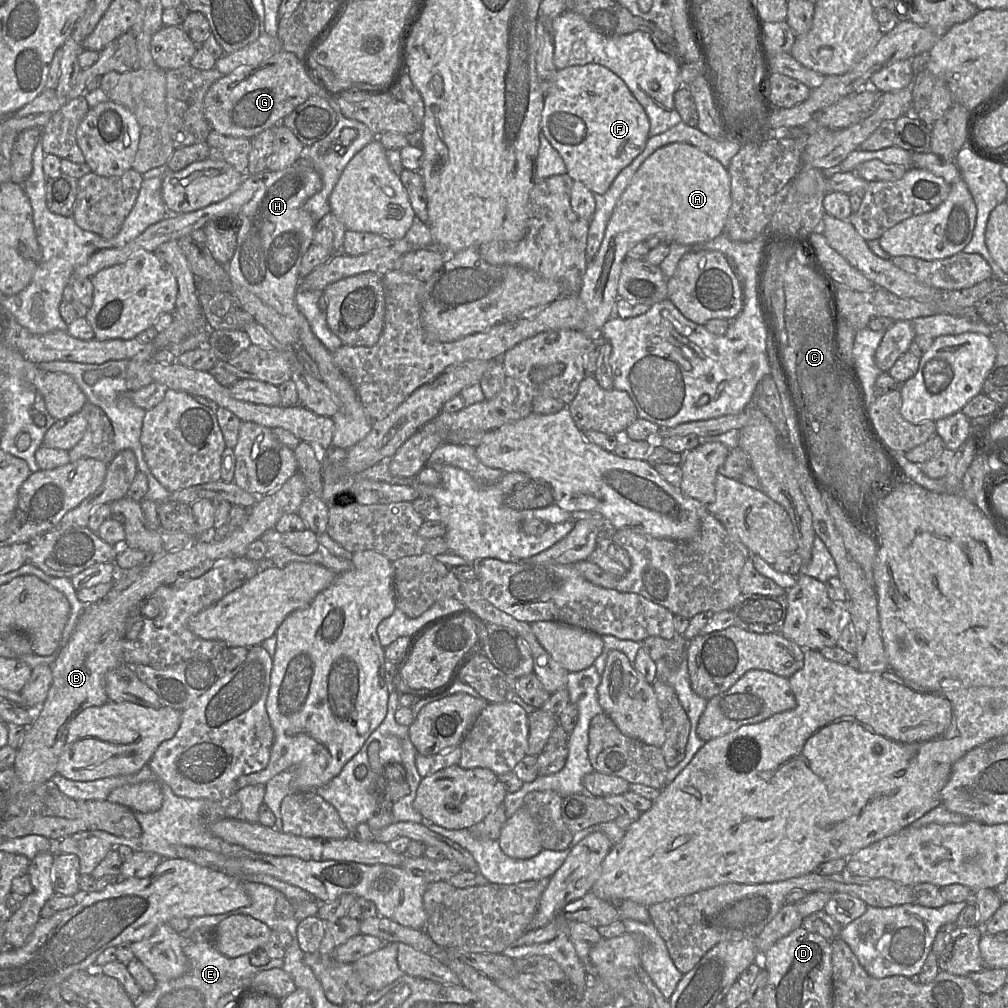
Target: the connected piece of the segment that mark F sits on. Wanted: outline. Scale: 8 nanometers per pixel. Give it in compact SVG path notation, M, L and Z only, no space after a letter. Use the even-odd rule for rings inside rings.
M588 63L558 70L554 83L545 95L541 132L563 158L567 174L582 182L592 193L604 194L617 175L645 148L650 122L642 105L625 82L606 67Z

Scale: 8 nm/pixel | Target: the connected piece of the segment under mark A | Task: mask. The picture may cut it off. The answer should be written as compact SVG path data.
M671 143L652 153L620 197L601 246L587 265L578 295L587 315L579 330L595 337L614 315L622 266L634 245L652 236L681 245L710 241L723 233L730 207L730 177L718 160L686 143Z

